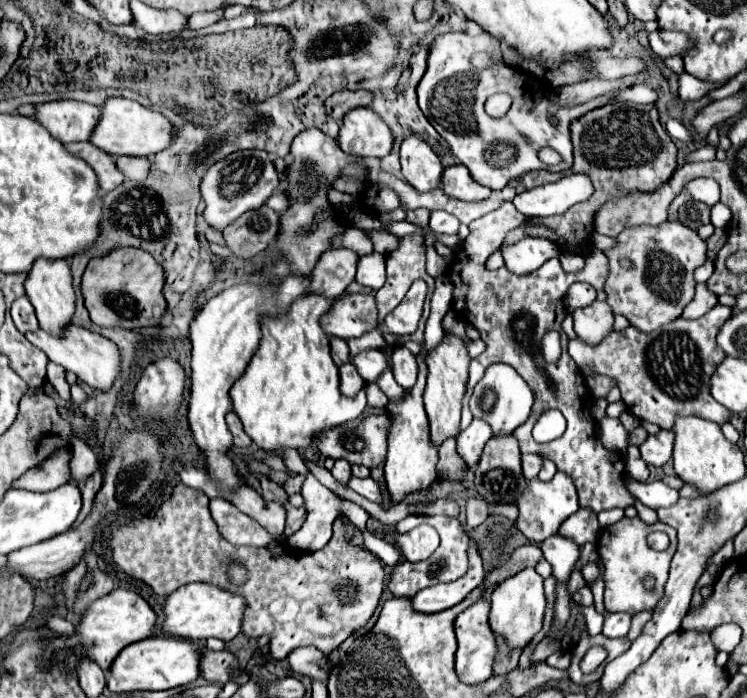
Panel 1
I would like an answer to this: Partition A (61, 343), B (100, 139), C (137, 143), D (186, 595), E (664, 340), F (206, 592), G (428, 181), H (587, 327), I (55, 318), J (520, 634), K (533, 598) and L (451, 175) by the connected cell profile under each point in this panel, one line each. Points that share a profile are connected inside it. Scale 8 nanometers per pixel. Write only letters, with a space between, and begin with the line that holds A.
A
B C
D F
E
G
H
I
J K
L

